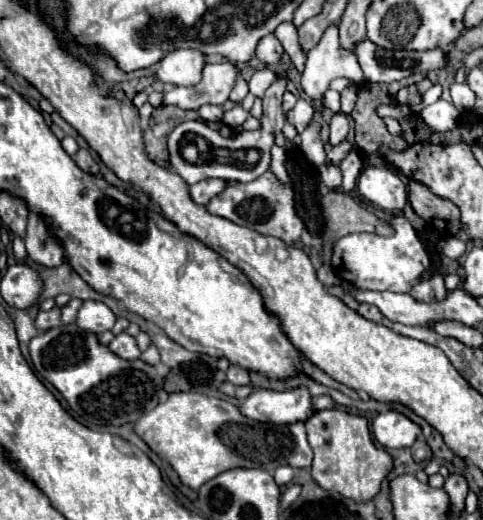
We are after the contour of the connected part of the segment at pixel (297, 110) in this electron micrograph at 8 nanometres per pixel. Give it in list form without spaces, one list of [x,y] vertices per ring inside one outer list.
[[[298,99],[298,103],[296,103],[296,107],[286,115],[294,125],[296,125],[296,129],[298,131],[304,131],[304,127],[306,125],[310,125],[312,123],[312,117],[314,117],[314,109],[312,109],[312,105],[308,105],[308,101],[304,101],[304,99]]]

